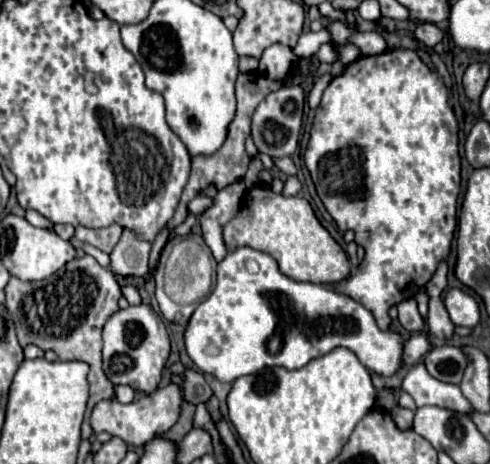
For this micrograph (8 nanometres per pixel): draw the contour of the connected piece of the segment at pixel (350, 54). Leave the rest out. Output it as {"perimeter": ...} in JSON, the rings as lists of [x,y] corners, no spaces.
{"perimeter":[[[342,46],[342,48],[336,48],[338,50],[338,54],[340,54],[340,62],[344,62],[344,64],[352,64],[358,56],[360,56],[360,50],[356,48],[356,46]]]}

